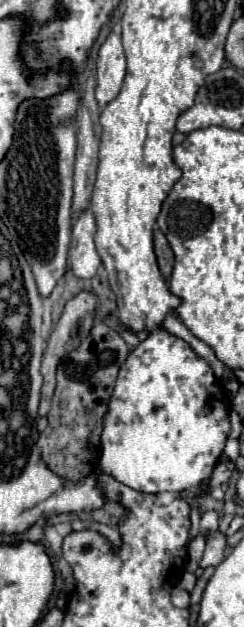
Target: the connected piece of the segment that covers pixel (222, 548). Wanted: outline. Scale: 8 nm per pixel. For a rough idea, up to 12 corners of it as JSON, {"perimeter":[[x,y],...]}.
{"perimeter":[[225,534],[207,540],[201,568],[221,564],[227,552]]}

